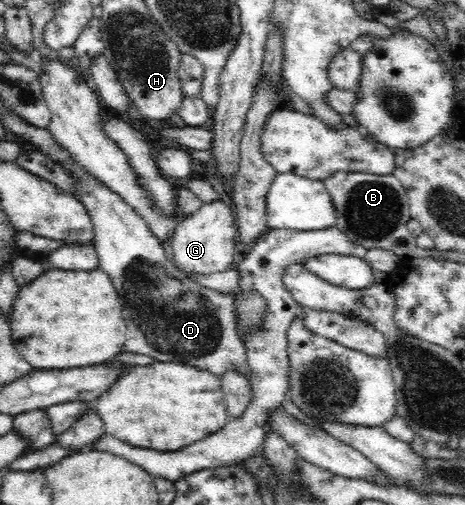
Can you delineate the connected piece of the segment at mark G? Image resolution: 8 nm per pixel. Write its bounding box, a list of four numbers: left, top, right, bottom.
[171,200,242,274]

